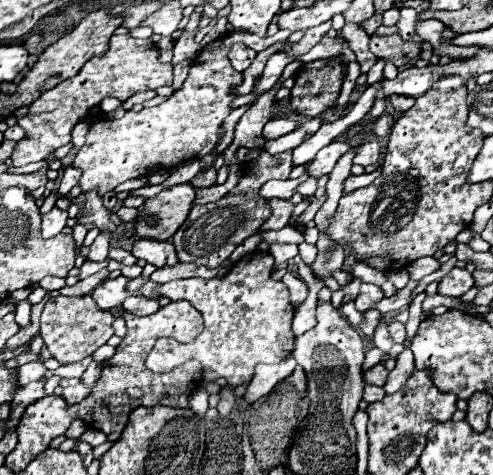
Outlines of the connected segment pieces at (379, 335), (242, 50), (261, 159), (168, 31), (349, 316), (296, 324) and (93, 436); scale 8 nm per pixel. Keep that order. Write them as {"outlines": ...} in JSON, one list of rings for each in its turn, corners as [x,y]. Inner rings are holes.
{"outlines":[[[[383,323],[377,327],[377,331],[373,335],[373,341],[375,341],[373,345],[379,347],[383,353],[389,353],[391,347],[393,347],[393,339],[391,339],[391,335],[389,335],[389,331],[387,331],[387,327]]],[[[235,43],[235,47],[231,47],[231,51],[229,51],[229,59],[231,59],[231,65],[235,71],[245,71],[253,63],[255,55],[257,53],[253,49],[249,49],[241,43]]],[[[261,151],[257,161],[253,161],[247,171],[241,175],[235,189],[231,189],[225,197],[221,197],[215,203],[207,205],[195,205],[185,219],[185,223],[179,227],[179,231],[173,235],[173,245],[177,249],[179,261],[205,265],[205,267],[221,267],[225,259],[233,253],[233,249],[243,243],[247,237],[257,233],[265,219],[269,219],[269,205],[259,195],[259,189],[265,181],[281,177],[287,179],[287,175],[293,169],[291,151],[285,151],[281,155],[269,155],[267,151]],[[281,161],[281,163],[279,163]]],[[[171,1],[163,5],[159,11],[155,11],[151,17],[147,17],[141,25],[149,25],[153,33],[161,37],[173,37],[179,29],[179,21],[183,19],[183,7],[179,1]]],[[[347,301],[339,311],[341,311],[341,315],[343,315],[355,329],[361,325],[361,321],[363,321],[363,313],[355,309],[355,303],[353,303],[353,301]]],[[[300,255],[294,258],[294,262],[298,266],[299,276],[305,281],[309,291],[307,299],[295,309],[295,317],[293,317],[293,333],[295,333],[295,337],[299,337],[301,333],[309,331],[313,325],[316,325],[318,293],[325,284],[323,281],[315,279],[310,267],[303,262]]],[[[87,429],[79,439],[81,439],[81,441],[87,441],[87,443],[93,445],[93,447],[97,447],[97,445],[101,445],[101,443],[107,441],[107,435],[105,435],[103,431],[97,431],[97,429]]]]}

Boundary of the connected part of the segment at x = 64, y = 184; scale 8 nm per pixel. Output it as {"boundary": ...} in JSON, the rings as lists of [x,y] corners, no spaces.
{"boundary":[[[69,165],[69,167],[65,169],[65,173],[63,173],[63,177],[61,177],[59,195],[67,195],[67,193],[71,191],[71,187],[75,187],[75,185],[77,185],[79,177],[81,177],[81,171],[77,171],[75,167],[71,167],[71,165]]]}

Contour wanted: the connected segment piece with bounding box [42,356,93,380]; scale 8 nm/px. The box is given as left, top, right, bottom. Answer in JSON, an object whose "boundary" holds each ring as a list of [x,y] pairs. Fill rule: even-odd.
{"boundary":[[[92,356],[86,357],[79,364],[72,363],[59,367],[56,370],[47,370],[47,373],[43,376],[42,379],[49,379],[53,375],[57,375],[63,378],[80,378],[84,371],[87,369],[88,365],[92,362]]]}

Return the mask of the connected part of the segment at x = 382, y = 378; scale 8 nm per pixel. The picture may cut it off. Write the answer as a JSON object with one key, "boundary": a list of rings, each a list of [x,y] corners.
{"boundary":[[[379,363],[379,365],[375,365],[373,369],[369,369],[369,371],[363,375],[363,379],[365,379],[367,383],[373,383],[373,385],[383,387],[385,381],[387,381],[387,375],[389,375],[389,371],[385,369],[383,363]]]}

